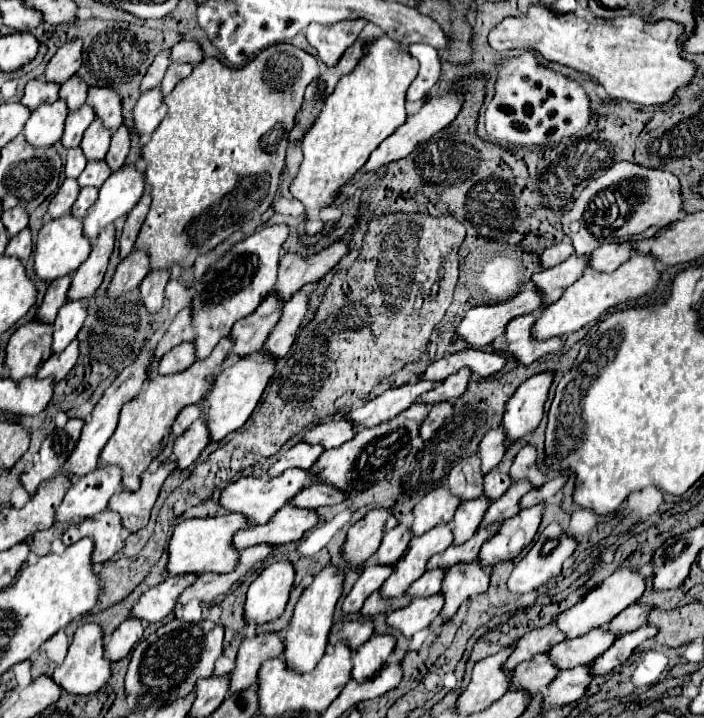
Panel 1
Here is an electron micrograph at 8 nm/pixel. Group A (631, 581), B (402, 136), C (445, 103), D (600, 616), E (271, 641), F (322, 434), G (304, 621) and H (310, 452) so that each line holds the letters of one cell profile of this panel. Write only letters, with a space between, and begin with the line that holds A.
A D
B C
E
F
G
H

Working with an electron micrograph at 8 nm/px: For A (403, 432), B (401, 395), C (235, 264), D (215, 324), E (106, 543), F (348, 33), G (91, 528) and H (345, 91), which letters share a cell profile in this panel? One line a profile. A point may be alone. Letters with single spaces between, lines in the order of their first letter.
A
B
C D
E G
F
H

